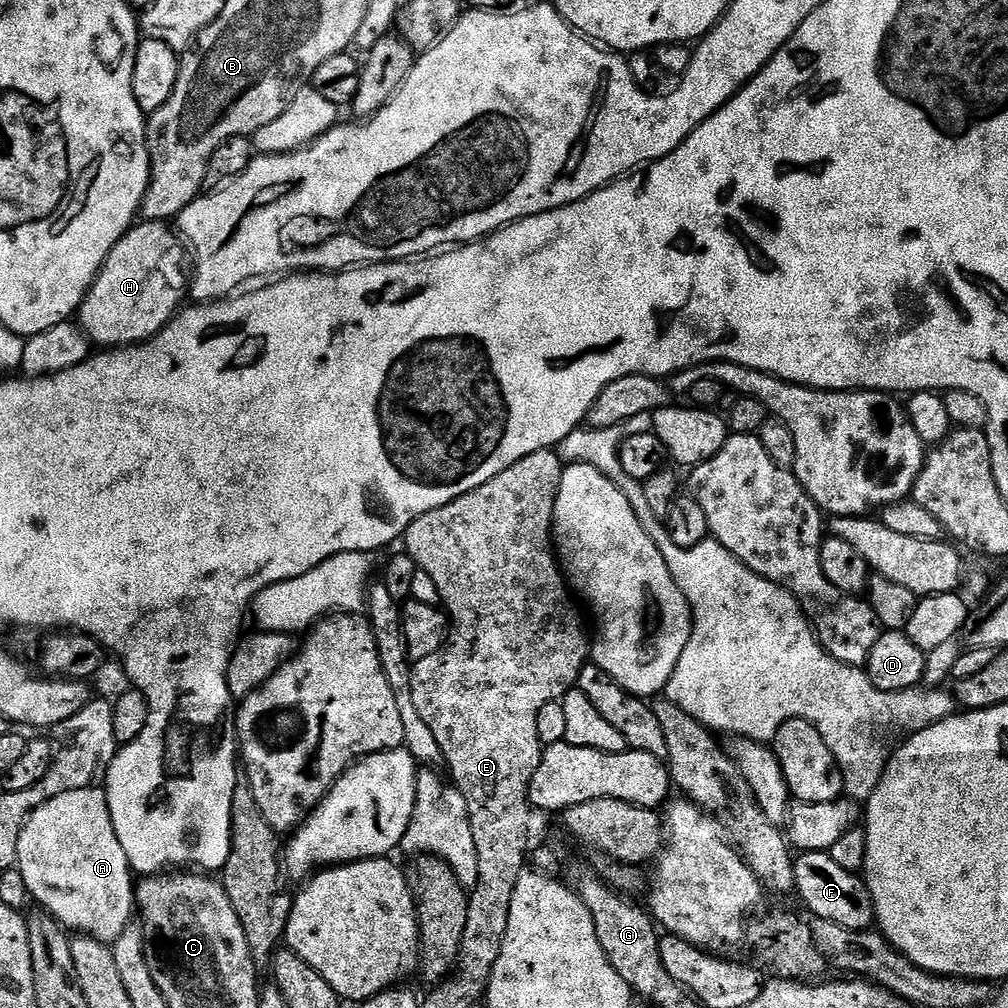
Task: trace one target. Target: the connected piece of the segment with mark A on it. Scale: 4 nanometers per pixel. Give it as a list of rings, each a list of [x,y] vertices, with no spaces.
[[[103,787],[71,790],[34,809],[18,838],[16,867],[26,878],[31,899],[73,933],[112,946],[133,923],[134,873],[118,842]]]

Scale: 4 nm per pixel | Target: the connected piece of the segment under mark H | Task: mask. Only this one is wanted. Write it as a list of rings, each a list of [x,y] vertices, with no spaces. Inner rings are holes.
[[[162,220],[137,222],[110,250],[78,313],[81,332],[97,349],[145,343],[181,311],[190,288],[189,273],[184,273],[186,248],[181,237],[168,228],[171,227]]]

